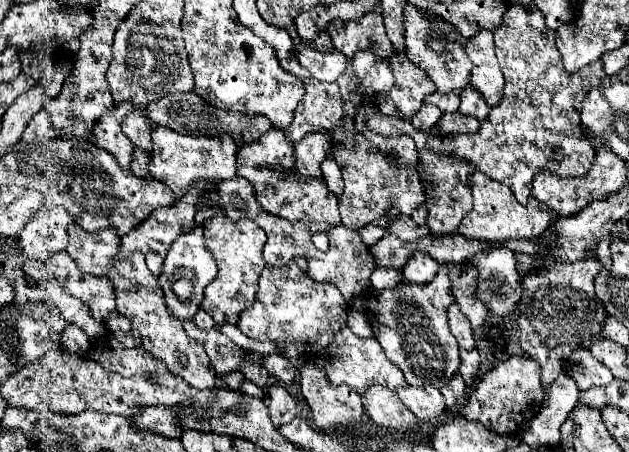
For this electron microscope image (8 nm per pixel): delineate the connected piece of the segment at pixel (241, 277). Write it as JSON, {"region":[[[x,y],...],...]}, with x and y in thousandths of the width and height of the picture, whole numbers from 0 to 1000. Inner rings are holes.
{"region":[[[342,478],[323,491],[323,504],[326,504],[329,549],[345,571],[348,606],[326,637],[326,659],[320,668],[320,681],[345,717],[358,717],[358,712],[377,717],[383,686],[393,686],[402,673],[402,659],[409,646],[409,615],[415,597],[421,593],[418,544],[424,535],[424,522],[402,487],[393,487],[393,482],[383,482],[383,491],[364,491],[364,482],[358,478]]]}

